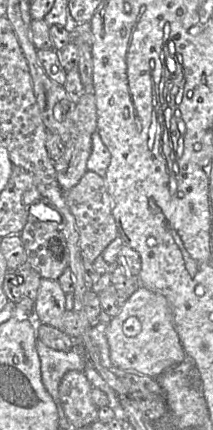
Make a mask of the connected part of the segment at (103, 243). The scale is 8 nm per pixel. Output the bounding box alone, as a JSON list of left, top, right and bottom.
[64,171,118,262]

